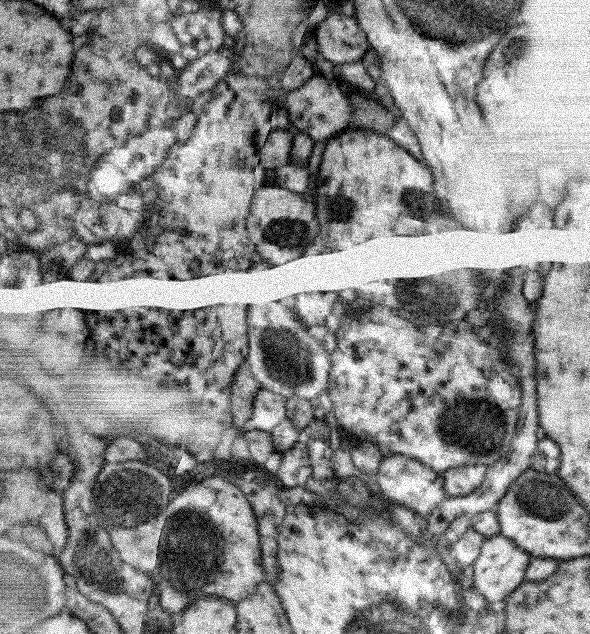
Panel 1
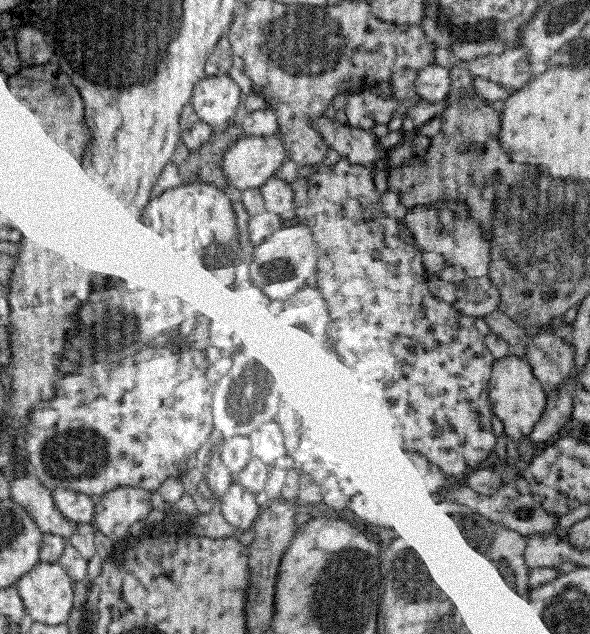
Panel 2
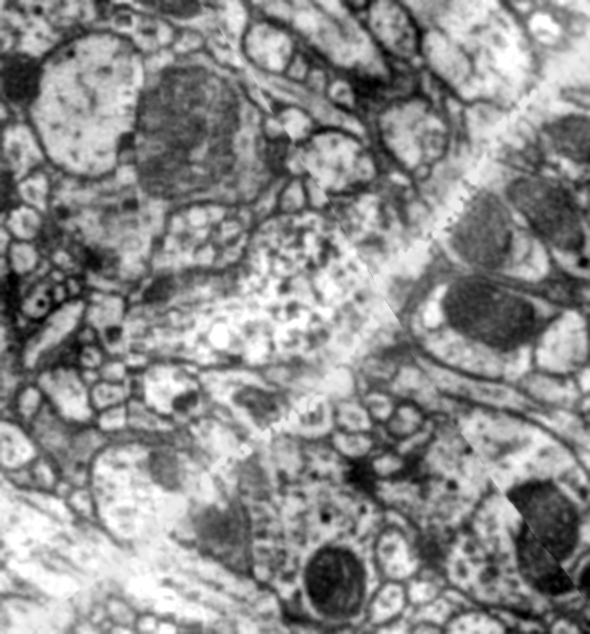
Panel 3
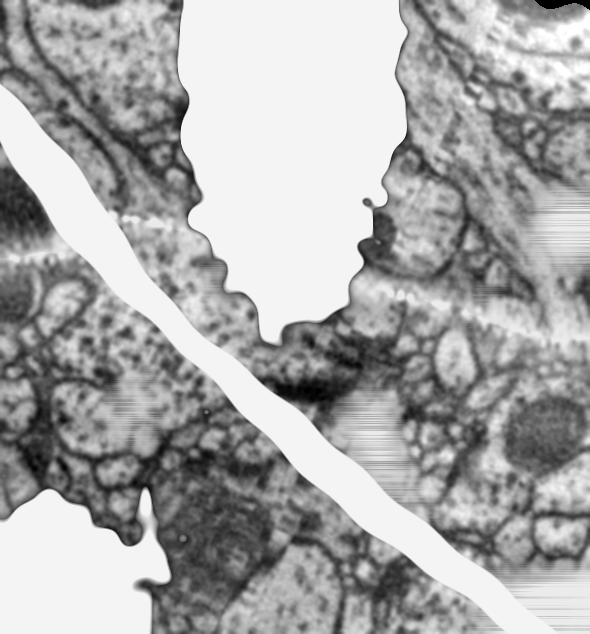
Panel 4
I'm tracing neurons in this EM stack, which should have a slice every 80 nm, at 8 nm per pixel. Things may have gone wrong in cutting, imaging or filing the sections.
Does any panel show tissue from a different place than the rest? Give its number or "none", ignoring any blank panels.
none

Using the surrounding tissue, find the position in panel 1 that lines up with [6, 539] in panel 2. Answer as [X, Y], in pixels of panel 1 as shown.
[537, 511]

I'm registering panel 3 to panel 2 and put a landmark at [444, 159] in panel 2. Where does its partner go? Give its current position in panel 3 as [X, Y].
[100, 228]

